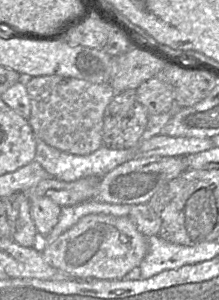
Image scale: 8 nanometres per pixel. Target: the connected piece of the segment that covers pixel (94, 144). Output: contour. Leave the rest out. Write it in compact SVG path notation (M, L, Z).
M58 75L23 78L31 102L29 125L37 139L62 152L89 155L103 145L103 115L115 95L110 84Z

